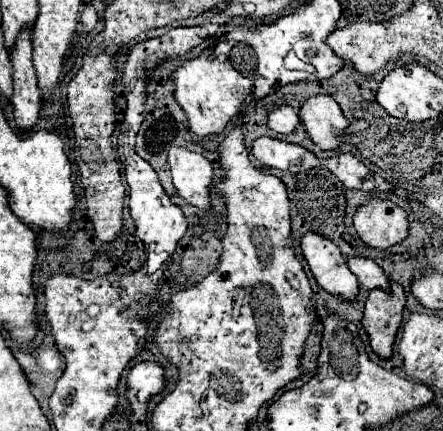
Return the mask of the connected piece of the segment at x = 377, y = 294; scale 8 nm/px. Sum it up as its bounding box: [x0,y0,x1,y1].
[363,283,405,359]

